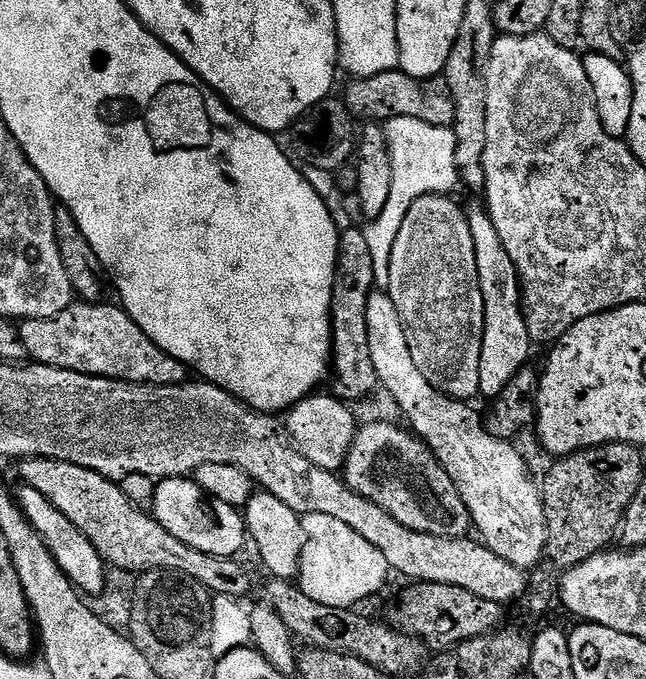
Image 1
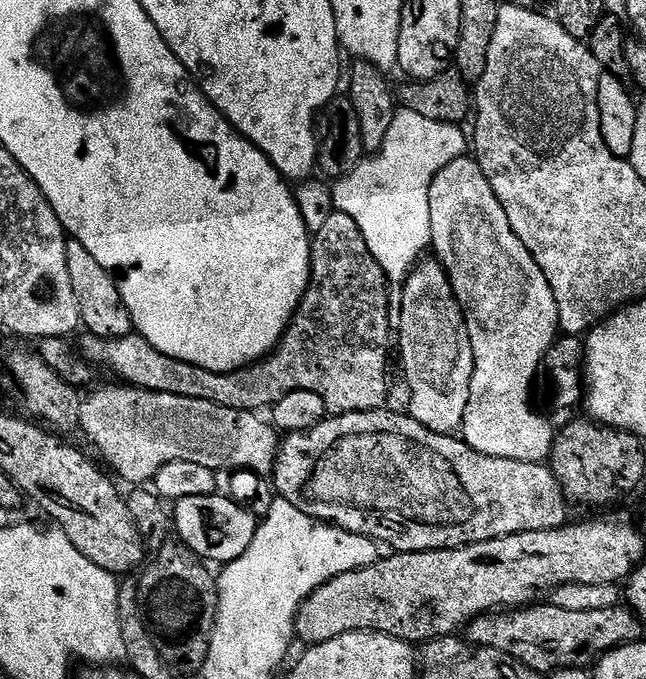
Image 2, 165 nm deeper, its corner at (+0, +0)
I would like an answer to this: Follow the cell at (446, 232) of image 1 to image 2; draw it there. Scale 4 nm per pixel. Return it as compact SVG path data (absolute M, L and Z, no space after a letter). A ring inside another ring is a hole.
M428 259L412 269L408 281L402 286L400 312L398 308L400 364L408 383L406 412L422 422L426 430L452 434L463 425L466 402L470 402L474 350L470 346L464 312L456 301L456 291L452 289L448 275L439 260Z

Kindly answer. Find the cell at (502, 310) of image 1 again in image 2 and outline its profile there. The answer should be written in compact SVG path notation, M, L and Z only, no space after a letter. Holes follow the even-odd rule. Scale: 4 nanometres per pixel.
M465 154L450 162L450 166L434 178L430 186L430 222L431 251L456 291L456 301L464 312L470 346L474 350L474 378L470 378L470 402L466 402L462 439L475 452L490 458L514 458L518 462L543 464L552 455L554 427L542 413L532 409L532 392L534 396L540 363L560 332L554 290L550 290L542 266L534 262L530 250L522 246L522 238L514 234L506 210L502 210L502 202L498 202L498 194L494 194L479 162L471 155Z

